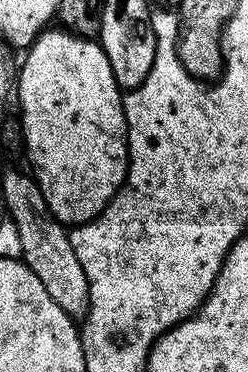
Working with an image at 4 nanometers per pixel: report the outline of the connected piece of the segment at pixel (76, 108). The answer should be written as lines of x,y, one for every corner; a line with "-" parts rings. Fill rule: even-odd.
48,28
43,31
43,33
37,35
36,41
32,43
26,50
24,62
22,58
22,65
18,70
18,92
20,88
20,110
19,113
22,115
22,125
24,128
24,145
26,147
26,154
29,154
32,157
32,167
30,167
31,173
34,175
36,179
36,183
40,185
40,191
42,192
42,196
46,196
46,204
50,208
50,212
54,217
58,219
59,222
64,223
65,226
71,228
73,226
80,226
83,222
89,222
90,220
94,220
101,214
102,211
108,207
108,203
111,202
112,197
116,195
118,192
118,188
124,182
124,177
128,174
128,125
126,124
126,116
124,115
124,99
122,97
122,91
120,89
120,85
116,83
114,80
114,72
110,68
110,60
106,56
106,52
104,51
104,47
100,45
99,41
89,40
86,38
79,38
76,34
70,34
67,30
63,28
55,28
56,30
52,30
53,28

